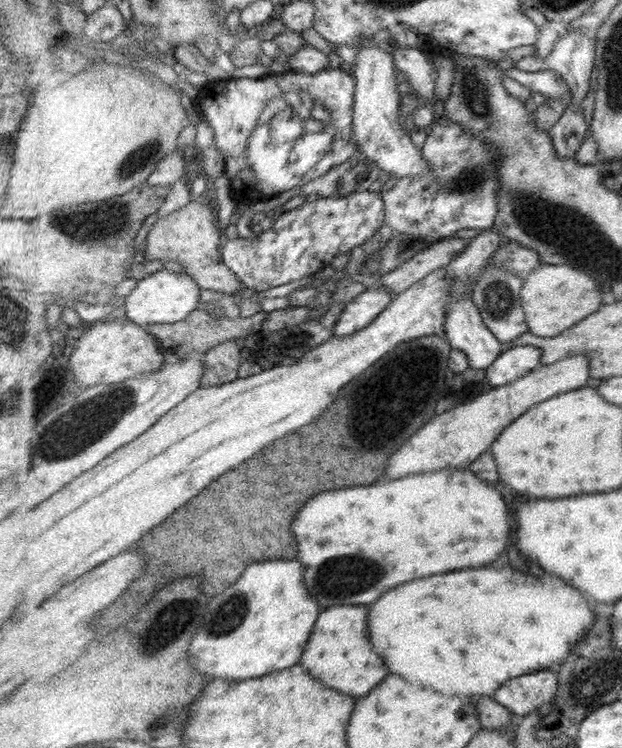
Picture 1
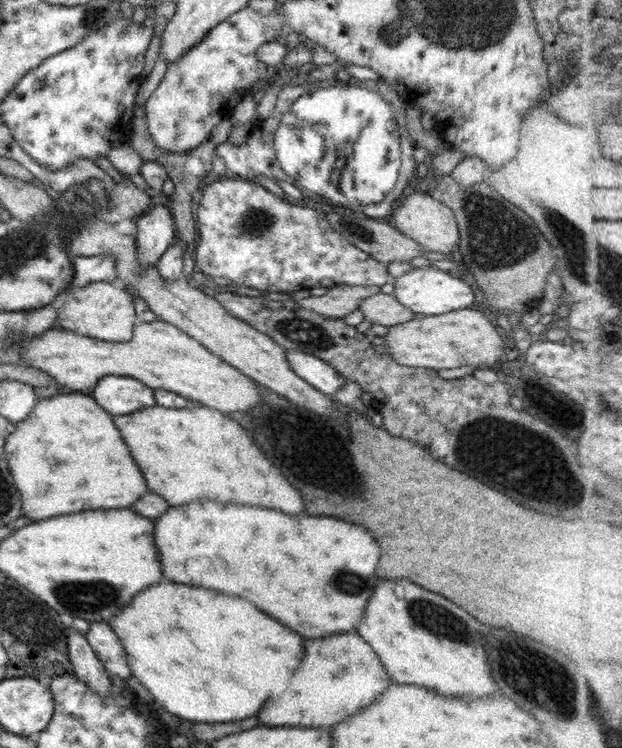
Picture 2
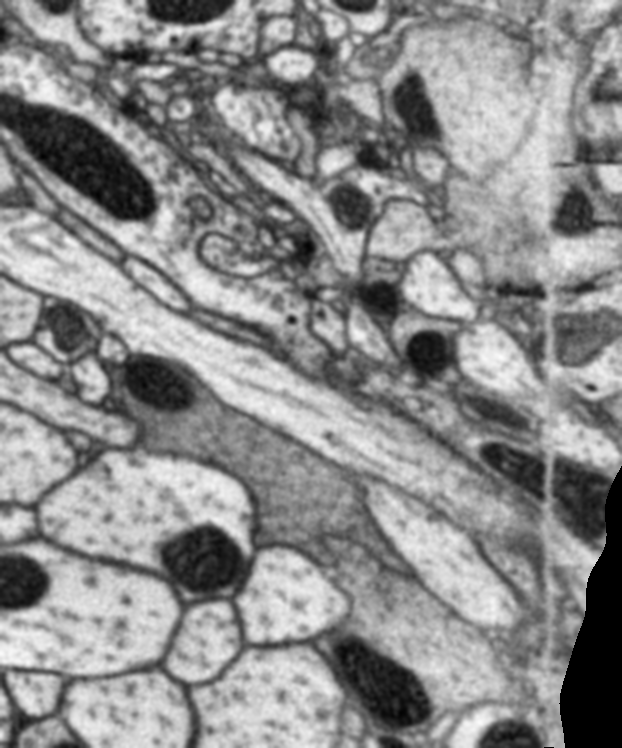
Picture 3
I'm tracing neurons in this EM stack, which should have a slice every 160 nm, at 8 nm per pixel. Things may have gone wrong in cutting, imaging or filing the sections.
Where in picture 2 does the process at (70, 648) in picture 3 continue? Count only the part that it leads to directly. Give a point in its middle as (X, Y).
(200, 657)

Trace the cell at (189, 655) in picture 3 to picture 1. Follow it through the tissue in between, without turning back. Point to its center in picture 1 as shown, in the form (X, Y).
(337, 650)

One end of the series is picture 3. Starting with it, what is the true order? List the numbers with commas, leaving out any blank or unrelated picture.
3, 1, 2

